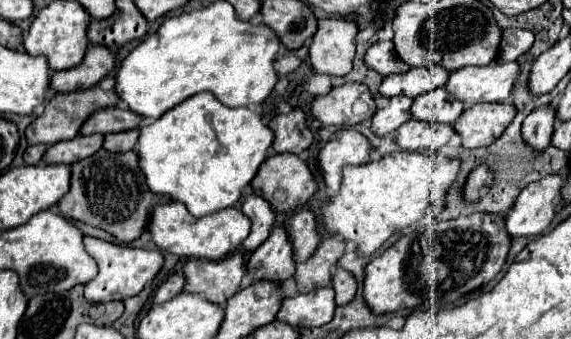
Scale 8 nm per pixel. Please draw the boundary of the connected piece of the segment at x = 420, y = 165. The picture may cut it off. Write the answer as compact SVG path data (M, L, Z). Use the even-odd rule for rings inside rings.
M395 151L365 165L347 165L339 195L323 207L325 225L331 233L355 241L359 255L371 255L393 233L423 219L429 209L433 215L443 211L445 195L455 185L461 165L459 157L435 159L419 151Z

